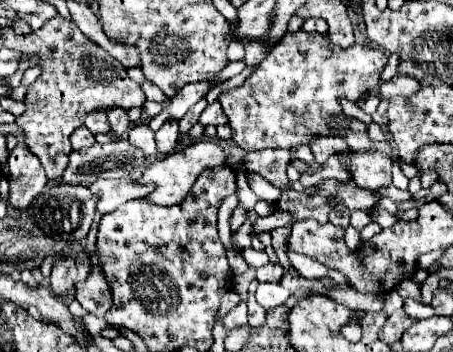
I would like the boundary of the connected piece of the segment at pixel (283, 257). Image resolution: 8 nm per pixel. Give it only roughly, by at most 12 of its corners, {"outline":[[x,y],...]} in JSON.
{"outline":[[277,228],[271,232],[273,248],[283,264],[285,272],[293,266],[287,258],[289,228]]}

